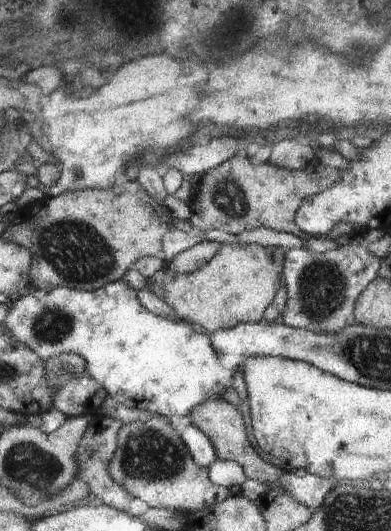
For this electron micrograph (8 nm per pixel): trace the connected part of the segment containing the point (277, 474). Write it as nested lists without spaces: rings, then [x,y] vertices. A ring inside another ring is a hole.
[[[223,398],[213,401],[207,400],[199,407],[196,407],[189,417],[192,419],[193,424],[206,435],[206,438],[209,438],[215,448],[218,460],[238,463],[239,467],[244,471],[246,479],[263,485],[275,485],[280,480],[283,470],[269,464],[269,462],[265,462],[249,443],[244,417],[239,408]]]

